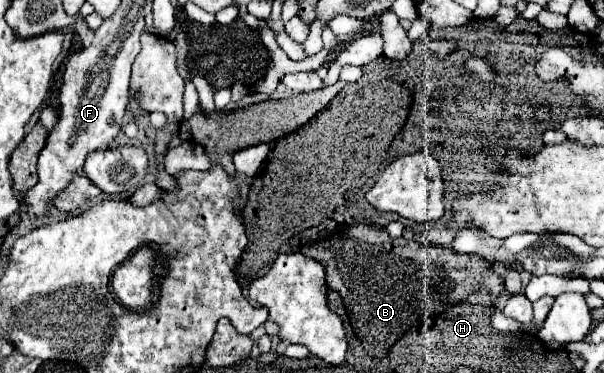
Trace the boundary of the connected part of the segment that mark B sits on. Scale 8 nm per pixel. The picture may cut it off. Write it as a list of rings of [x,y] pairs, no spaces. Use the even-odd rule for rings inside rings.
[[[355,225],[343,231],[341,235],[331,235],[301,251],[317,259],[325,267],[329,289],[337,291],[343,297],[349,323],[357,339],[361,341],[363,349],[371,357],[387,355],[389,347],[413,325],[433,321],[435,315],[445,311],[449,305],[469,299],[473,291],[479,289],[485,293],[493,293],[495,297],[499,297],[499,291],[501,291],[499,277],[479,257],[453,253],[451,249],[443,249],[443,247],[427,247],[417,241],[405,241],[403,237],[391,239],[383,229],[373,229],[367,225]]]

